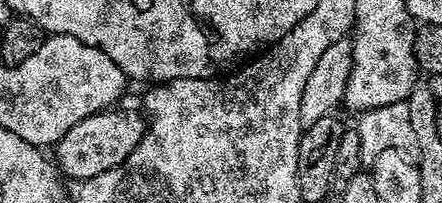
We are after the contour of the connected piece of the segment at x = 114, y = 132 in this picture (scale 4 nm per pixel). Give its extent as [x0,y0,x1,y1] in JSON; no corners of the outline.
[56,110,148,182]

